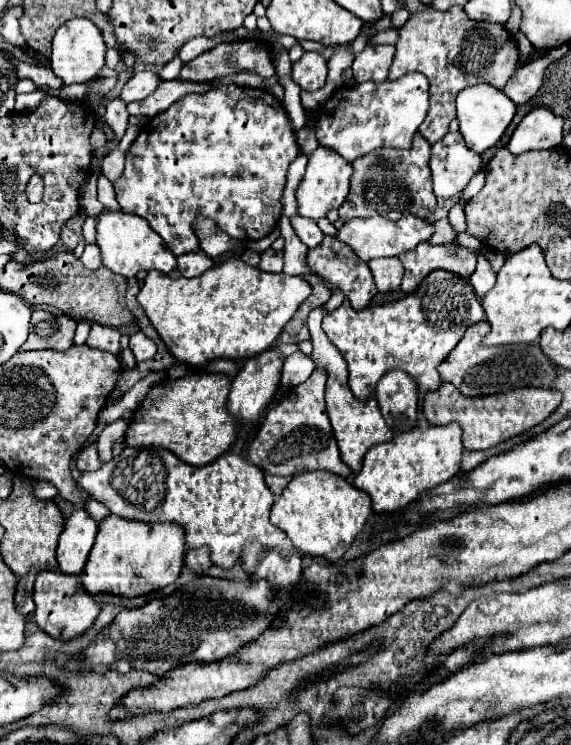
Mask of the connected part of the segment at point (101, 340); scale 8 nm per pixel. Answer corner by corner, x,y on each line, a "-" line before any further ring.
93,323
93,325
91,325
91,333
89,333
89,337
87,337
85,343
87,343
89,347
103,349
103,351
109,351
109,353
117,355
117,353
121,351
119,339
121,339
121,333
119,333
117,329

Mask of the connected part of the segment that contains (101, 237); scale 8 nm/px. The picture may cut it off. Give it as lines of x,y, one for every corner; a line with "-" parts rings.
97,175
89,176
89,179
85,181
84,188
81,187
79,201
81,201
83,213
87,217
97,219
97,225
95,225
97,245
103,255
103,265
125,279
135,277
141,269
143,271
157,269
161,273
171,273
177,267
177,261
175,261
175,255
169,253
169,249
165,249
161,237
157,237
157,233
153,233
153,229
149,229
147,221
141,221
141,217
137,217
137,215
129,215
125,211
107,211
97,199
97,181

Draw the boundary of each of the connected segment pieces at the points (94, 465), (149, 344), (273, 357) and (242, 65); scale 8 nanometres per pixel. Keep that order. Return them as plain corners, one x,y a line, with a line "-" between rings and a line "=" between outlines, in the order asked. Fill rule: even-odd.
87,445
79,457
77,457
77,469
79,471
97,471
103,463
99,461
99,455
97,455
97,447
95,445
=
135,333
135,335
131,337
131,351
133,351
137,363
141,363
141,361
147,361
147,359
153,359
153,355
157,353
157,347
155,347
155,343
153,343
149,337
145,337
143,333
=
267,349
251,359
247,359
247,363
243,365
243,369
239,371
239,375
233,379
233,387
229,393
229,411
239,417
241,421
255,421
261,411
271,403
271,399
275,397
275,391
279,389
279,381
281,381
281,367
283,367
283,357
281,351
277,349
=
247,39
247,41
235,41
235,43
219,43
211,51
205,51
203,55
199,55
193,61
185,63
183,69
181,69
181,79
183,81
195,81
195,83
207,83
207,81
213,81
217,77
235,75
237,69
239,71
253,71
253,73
261,75
263,79
269,79
271,75
275,75
275,67
273,67
269,45
263,43
261,39

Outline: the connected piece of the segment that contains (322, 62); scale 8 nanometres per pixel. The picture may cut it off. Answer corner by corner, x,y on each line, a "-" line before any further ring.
305,51
305,55
293,63
293,81
305,91
317,91
327,79
327,59
319,51

